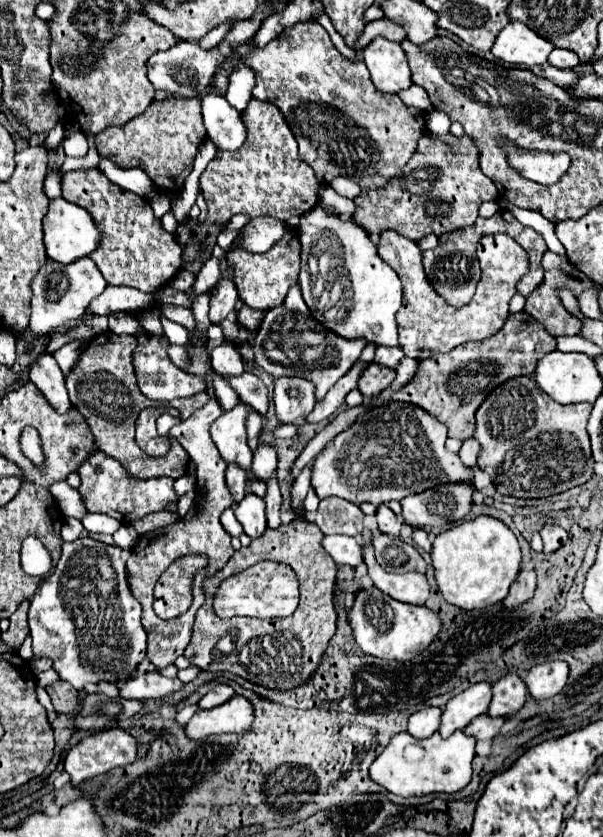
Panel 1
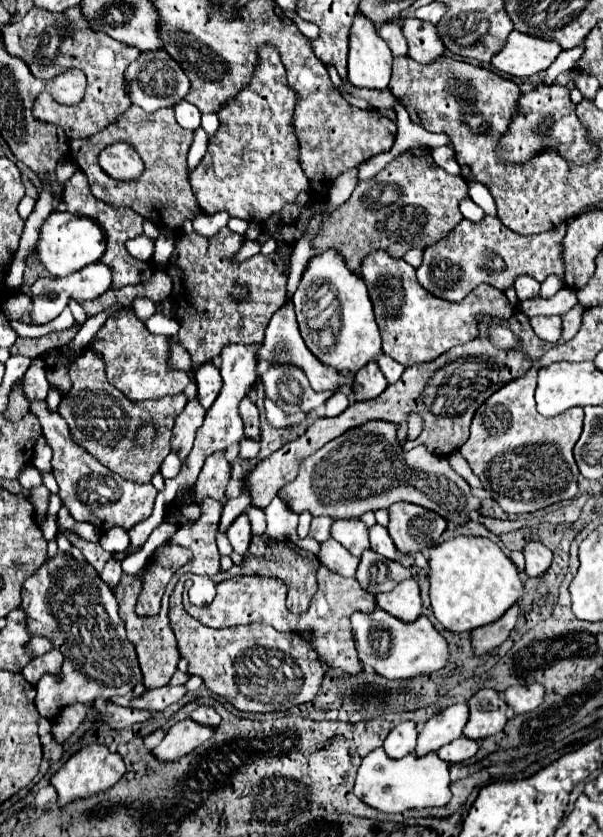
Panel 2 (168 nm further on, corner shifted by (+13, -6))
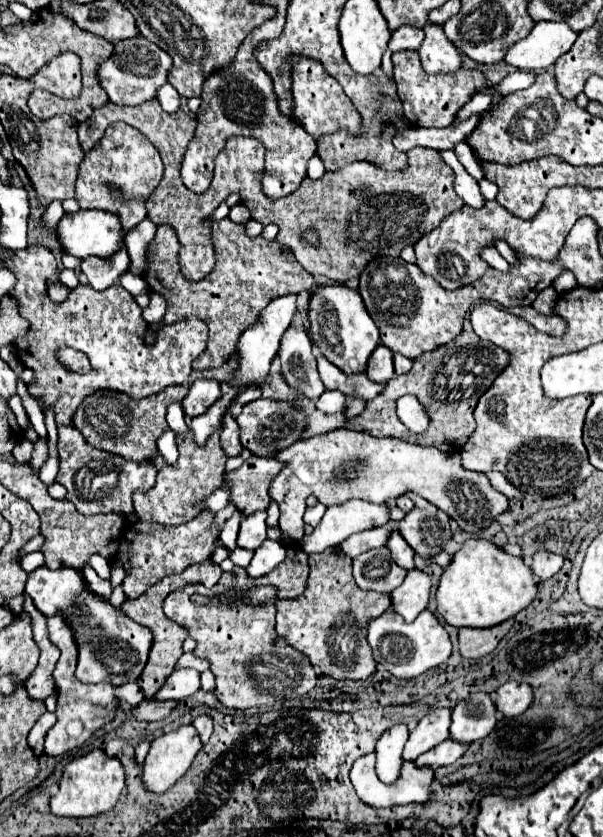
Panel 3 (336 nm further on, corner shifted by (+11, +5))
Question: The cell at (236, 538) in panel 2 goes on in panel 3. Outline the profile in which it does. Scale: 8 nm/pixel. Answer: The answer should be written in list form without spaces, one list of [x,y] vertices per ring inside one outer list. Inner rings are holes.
[[[266,512],[248,514],[240,522],[238,546],[246,550],[256,550],[266,540]]]

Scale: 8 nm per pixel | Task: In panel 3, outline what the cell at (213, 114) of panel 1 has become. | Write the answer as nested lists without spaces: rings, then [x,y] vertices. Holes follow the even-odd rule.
[[[164,84],[164,86],[158,90],[158,96],[156,96],[156,98],[160,100],[162,108],[164,108],[166,112],[170,112],[170,114],[182,108],[182,106],[180,106],[180,94],[178,94],[178,90],[176,90],[172,84]]]

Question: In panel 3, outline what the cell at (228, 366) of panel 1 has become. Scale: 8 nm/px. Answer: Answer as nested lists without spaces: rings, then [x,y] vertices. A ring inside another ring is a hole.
[[[198,378],[190,386],[188,396],[182,400],[182,408],[184,408],[186,416],[190,416],[190,418],[200,416],[212,406],[212,402],[216,402],[220,398],[220,394],[222,394],[220,382],[210,380],[210,378]]]

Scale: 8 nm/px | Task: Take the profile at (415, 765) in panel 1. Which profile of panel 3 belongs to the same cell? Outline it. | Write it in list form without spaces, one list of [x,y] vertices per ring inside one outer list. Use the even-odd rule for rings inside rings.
[[[372,752],[372,754],[360,756],[354,762],[354,766],[350,770],[350,780],[352,780],[352,784],[356,788],[356,794],[362,802],[366,802],[368,806],[374,806],[374,808],[388,808],[388,806],[396,806],[396,804],[428,802],[428,798],[432,796],[430,784],[434,780],[434,770],[432,768],[422,768],[422,766],[416,766],[414,762],[404,760],[398,780],[392,782],[392,784],[384,784],[384,782],[380,782],[380,778],[376,774],[376,752]]]

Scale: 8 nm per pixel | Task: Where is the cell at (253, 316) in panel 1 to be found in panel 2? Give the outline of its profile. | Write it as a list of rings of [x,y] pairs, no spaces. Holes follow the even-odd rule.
[[[222,227],[212,237],[180,233],[174,239],[174,251],[168,259],[166,273],[172,279],[170,301],[176,305],[174,317],[180,323],[178,341],[190,353],[192,371],[218,357],[224,345],[262,343],[270,317],[286,303],[286,265],[280,255],[260,253],[242,263],[234,261],[242,243],[244,237],[232,233],[228,227]],[[234,285],[246,285],[248,293],[236,299],[232,295]]]

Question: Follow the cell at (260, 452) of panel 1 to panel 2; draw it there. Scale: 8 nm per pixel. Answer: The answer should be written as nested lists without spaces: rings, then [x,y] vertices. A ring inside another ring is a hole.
[[[242,491],[236,499],[230,499],[224,503],[224,509],[222,509],[222,519],[220,519],[220,533],[226,533],[228,527],[232,525],[232,521],[244,513],[244,509],[250,505],[250,497],[246,497],[246,493]]]

